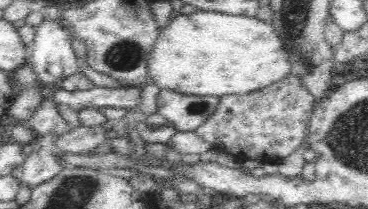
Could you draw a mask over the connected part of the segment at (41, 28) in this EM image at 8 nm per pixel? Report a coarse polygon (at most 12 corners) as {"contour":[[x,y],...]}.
{"contour":[[59,20],[36,28],[28,63],[48,92],[80,71]]}

